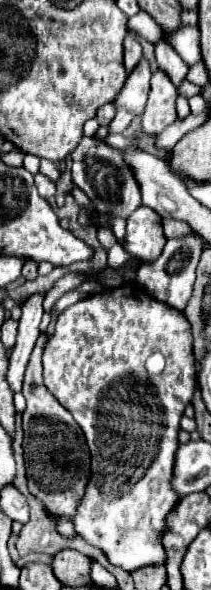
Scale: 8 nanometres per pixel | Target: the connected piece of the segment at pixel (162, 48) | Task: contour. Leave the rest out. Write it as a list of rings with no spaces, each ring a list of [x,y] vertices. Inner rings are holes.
[[[163,39],[155,45],[155,55],[157,55],[159,69],[169,75],[169,79],[171,79],[171,83],[173,83],[175,87],[179,87],[181,81],[185,79],[187,71],[189,71],[187,63],[185,63],[185,61],[177,55],[177,51],[175,51],[171,45],[167,45]]]

